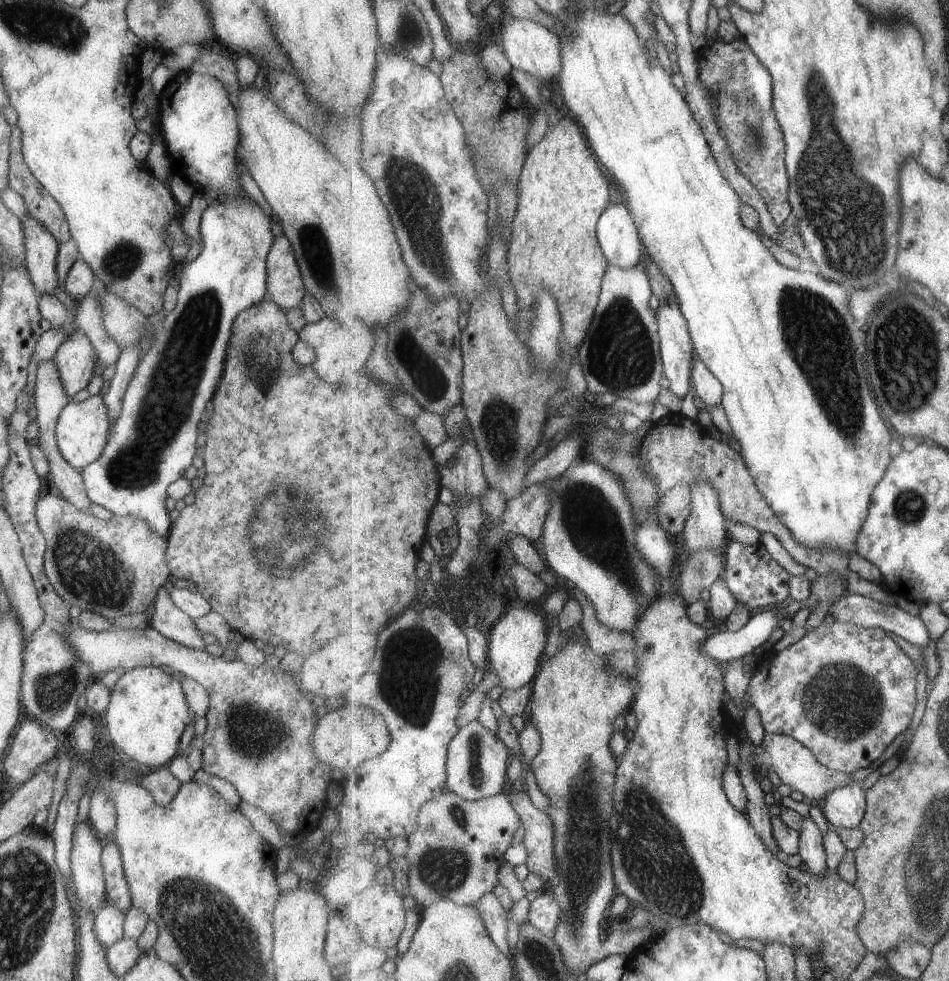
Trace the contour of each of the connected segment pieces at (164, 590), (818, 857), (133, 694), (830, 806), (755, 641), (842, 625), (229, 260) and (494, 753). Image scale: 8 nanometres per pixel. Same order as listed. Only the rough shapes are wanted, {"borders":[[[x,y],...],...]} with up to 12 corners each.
{"borders":[[[156,594],[149,624],[178,644],[205,650],[206,642],[188,614],[170,596]],[[804,818],[800,854],[806,870],[826,876],[825,833]],[[161,667],[126,670],[106,708],[125,758],[159,769],[194,718]],[[862,780],[829,794],[831,827],[860,828],[867,816]],[[764,610],[739,631],[716,629],[702,652],[723,663],[769,642],[778,615]],[[822,623],[760,657],[746,701],[835,771],[918,710],[882,628]],[[250,196],[202,212],[203,249],[143,351],[89,499],[168,538],[168,487],[232,324],[267,295],[275,236]],[[474,720],[451,742],[448,783],[468,801],[509,787],[511,750]]]}

